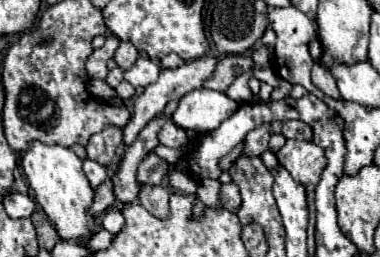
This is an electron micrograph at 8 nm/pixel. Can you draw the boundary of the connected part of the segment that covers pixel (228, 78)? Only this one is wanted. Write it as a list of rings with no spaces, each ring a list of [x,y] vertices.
[[[222,56],[216,62],[214,74],[208,80],[204,80],[202,86],[226,92],[228,86],[234,82],[234,78],[244,74],[244,72],[248,72],[250,68],[252,68],[250,56]]]

